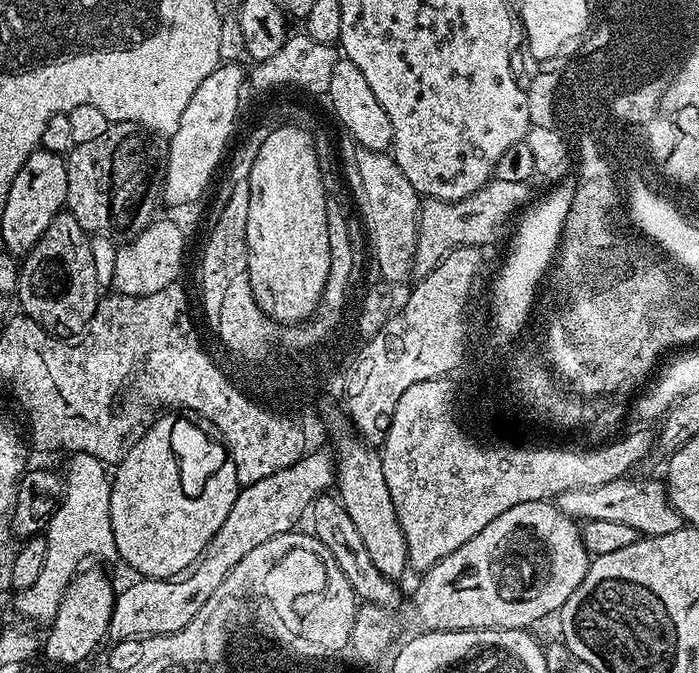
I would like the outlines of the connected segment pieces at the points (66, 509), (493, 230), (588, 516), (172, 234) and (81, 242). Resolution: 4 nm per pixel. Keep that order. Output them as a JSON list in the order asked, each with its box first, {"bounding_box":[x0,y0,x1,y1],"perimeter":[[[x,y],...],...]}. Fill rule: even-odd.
[{"bounding_box":[12,452,117,625],"perimeter":[[[73,452],[67,457],[66,470],[63,475],[64,492],[60,504],[56,507],[51,520],[44,531],[47,542],[46,559],[42,564],[41,573],[38,574],[38,581],[34,586],[19,589],[12,600],[12,606],[26,618],[27,621],[39,620],[41,625],[52,622],[54,614],[57,613],[61,604],[62,594],[68,588],[69,582],[76,575],[81,567],[84,558],[98,555],[102,560],[117,559],[116,543],[114,542],[113,527],[110,524],[110,490],[112,489],[111,477],[107,467],[100,460],[94,458],[92,454],[85,452]]]},{"bounding_box":[415,178,533,275],"perimeter":[[[493,178],[474,190],[474,194],[461,200],[425,199],[420,205],[415,275],[430,274],[430,270],[434,270],[434,266],[438,266],[438,262],[442,262],[442,258],[446,258],[446,254],[455,248],[485,246],[502,239],[504,235],[505,239],[522,209],[533,199],[530,189],[528,184],[522,182],[502,182]]]},{"bounding_box":[554,478,682,537],"perimeter":[[[625,478],[606,482],[606,486],[590,486],[566,490],[555,497],[554,503],[565,514],[577,522],[597,520],[598,522],[622,522],[622,526],[634,526],[641,537],[658,534],[674,534],[682,526],[680,512],[672,505],[663,479],[632,480]]]},{"bounding_box":[115,219,186,296],"perimeter":[[[155,219],[146,230],[132,240],[119,245],[115,254],[115,291],[124,296],[145,296],[175,283],[182,268],[186,238],[181,226],[172,220]]]},{"bounding_box":[16,211,102,338],"perimeter":[[[62,211],[19,265],[16,295],[19,309],[52,335],[74,338],[91,325],[101,296],[102,285],[95,273],[91,237],[73,215]]]}]

